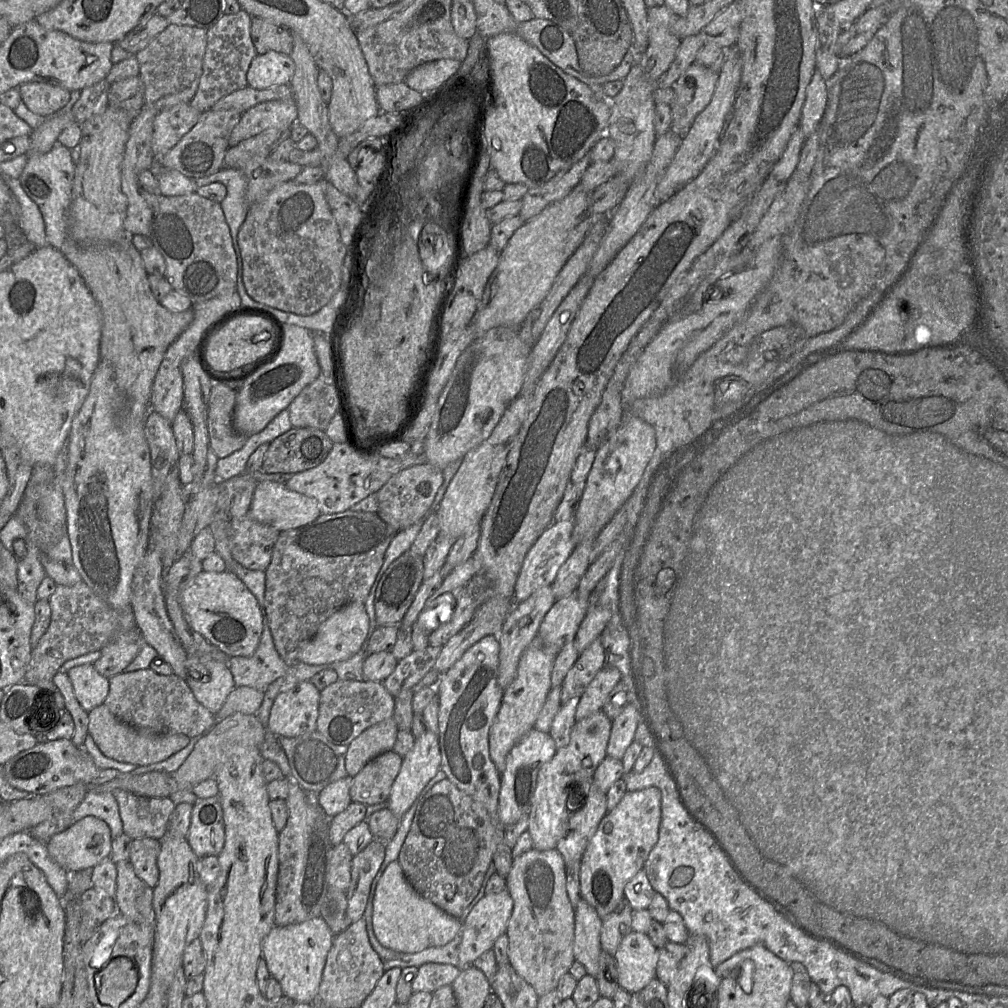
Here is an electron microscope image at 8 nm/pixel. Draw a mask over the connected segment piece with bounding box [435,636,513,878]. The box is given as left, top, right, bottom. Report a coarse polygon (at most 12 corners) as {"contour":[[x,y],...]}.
{"contour":[[486,636],[438,681],[440,769],[498,827],[489,731],[501,707],[500,645]]}

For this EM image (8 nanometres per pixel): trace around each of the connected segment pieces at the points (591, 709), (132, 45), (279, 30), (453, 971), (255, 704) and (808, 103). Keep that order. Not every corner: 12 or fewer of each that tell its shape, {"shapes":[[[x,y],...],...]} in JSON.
{"shapes":[[[601,669],[580,698],[576,722],[602,710],[620,680]],[[153,14],[114,43],[137,54],[168,26]],[[253,17],[251,40],[257,54],[290,55],[293,35],[272,21]],[[443,963],[418,968],[412,992],[451,985],[462,969]],[[235,687],[215,723],[234,713],[256,715],[264,698],[262,691]],[[815,69],[806,88],[799,128],[805,139],[818,130],[828,83]]]}

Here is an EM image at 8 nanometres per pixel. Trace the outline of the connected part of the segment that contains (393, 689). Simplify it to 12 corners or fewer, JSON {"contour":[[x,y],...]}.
{"contour":[[427,646],[398,661],[382,682],[395,697],[434,667],[441,647]]}

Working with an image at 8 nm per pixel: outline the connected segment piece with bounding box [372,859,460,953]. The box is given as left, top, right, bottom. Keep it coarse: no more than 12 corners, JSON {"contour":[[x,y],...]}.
{"contour":[[398,859],[378,881],[373,930],[401,953],[444,946],[460,928],[420,896]]}

